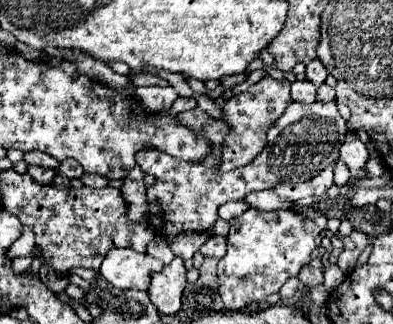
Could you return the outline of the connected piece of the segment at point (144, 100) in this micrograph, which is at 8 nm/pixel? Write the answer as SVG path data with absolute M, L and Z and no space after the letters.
M151 86L151 88L137 88L135 92L139 104L147 110L147 112L161 112L173 106L173 102L179 98L177 92L167 86L167 88L159 88L159 86Z

